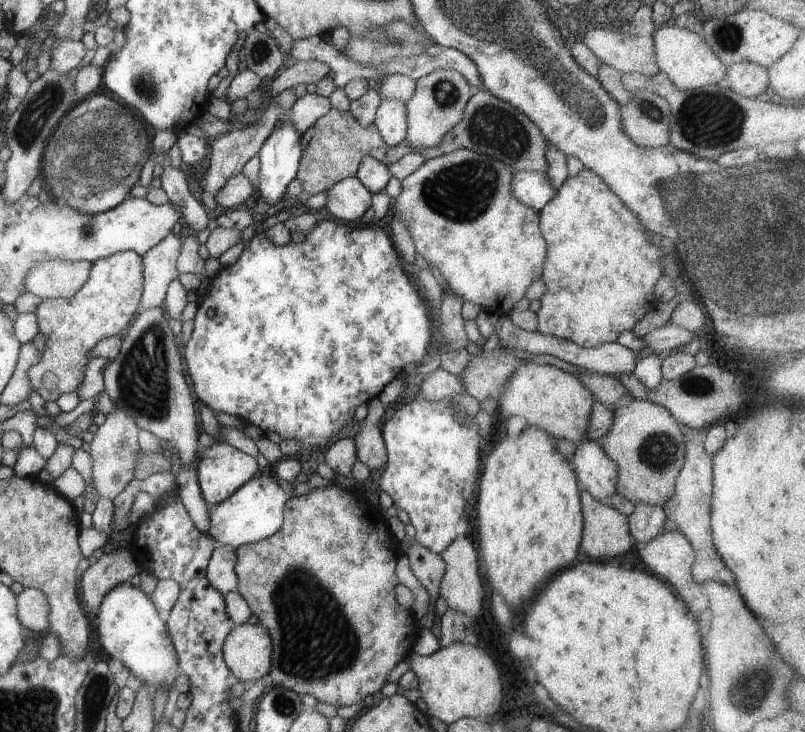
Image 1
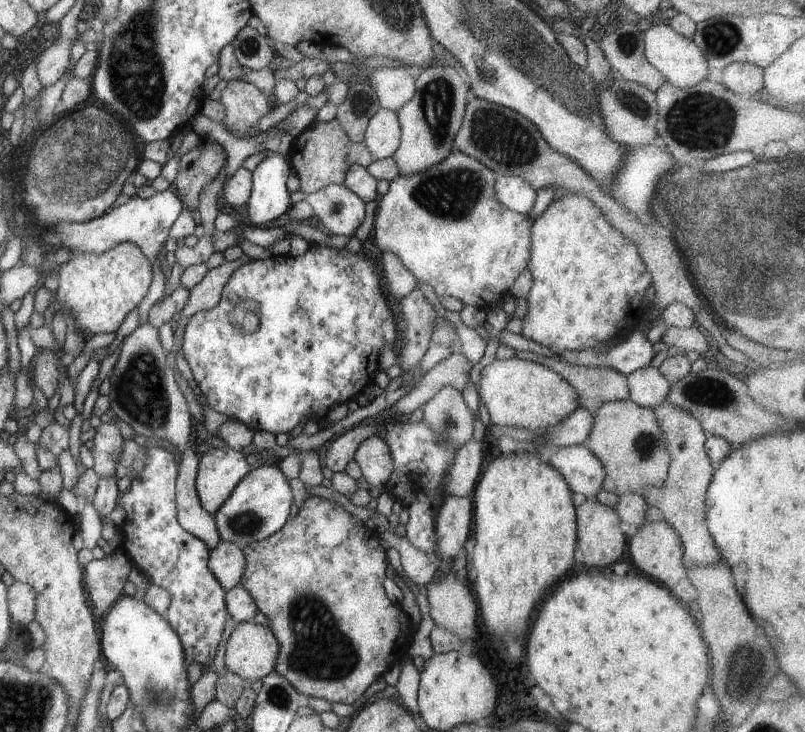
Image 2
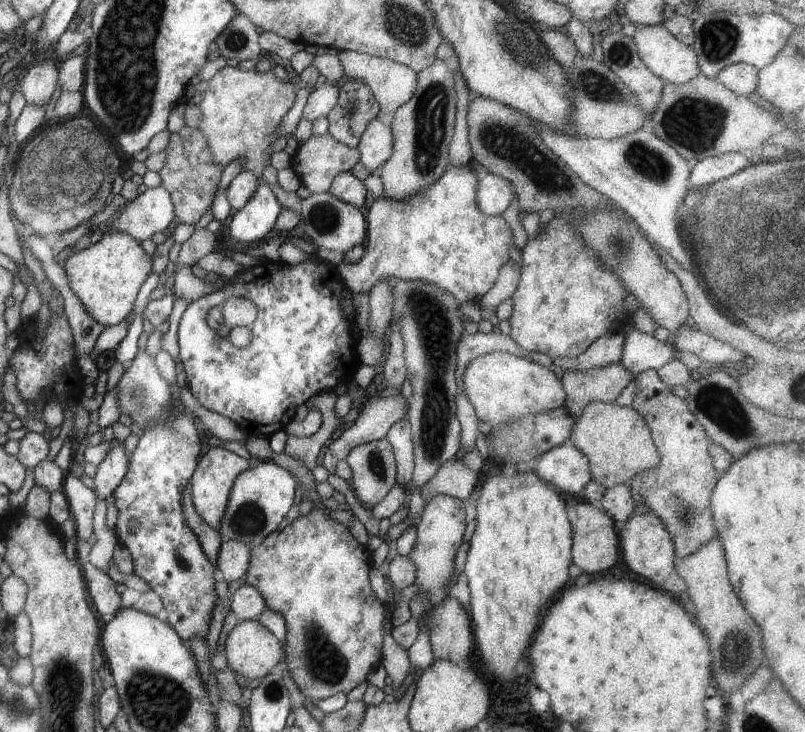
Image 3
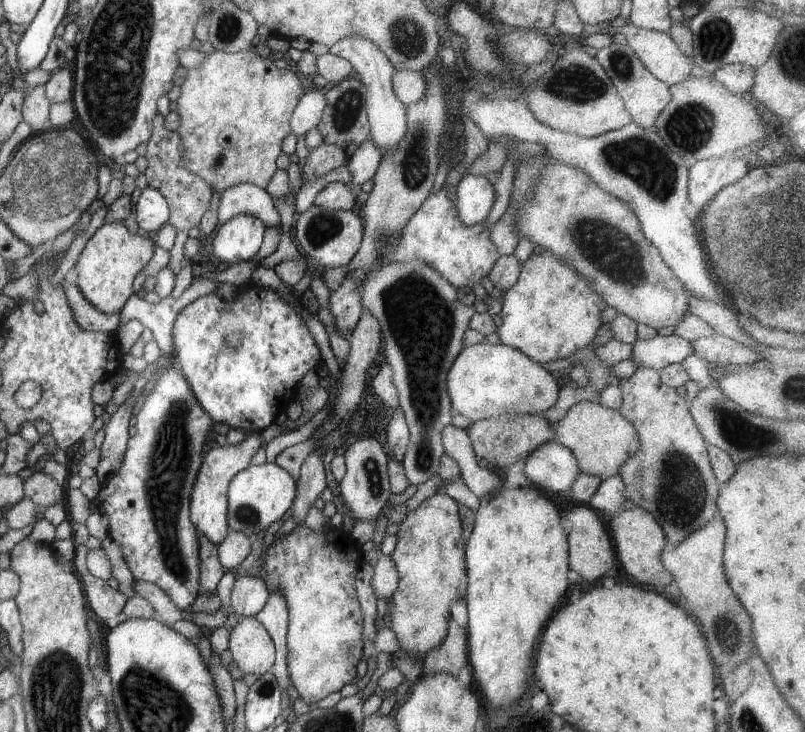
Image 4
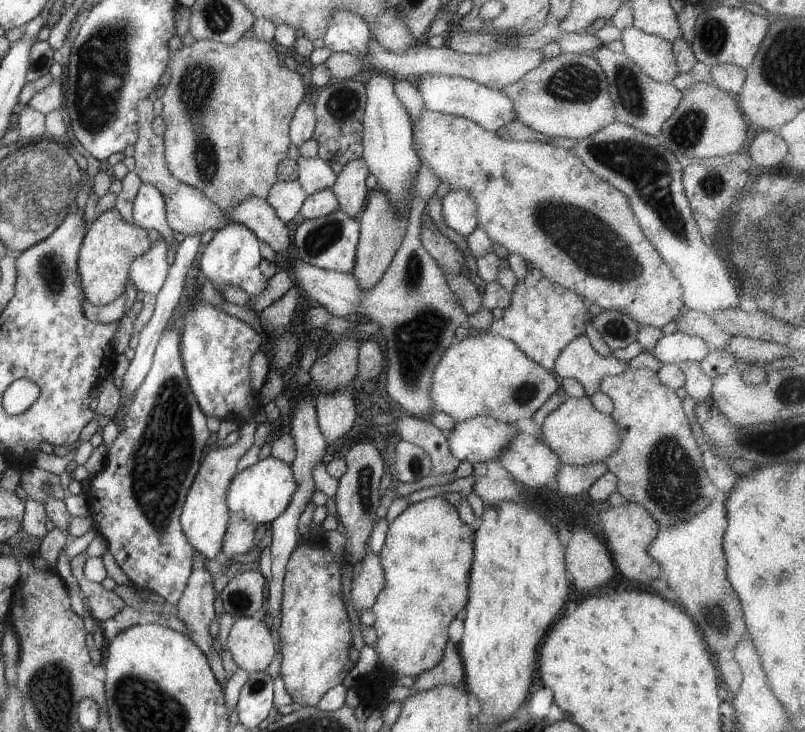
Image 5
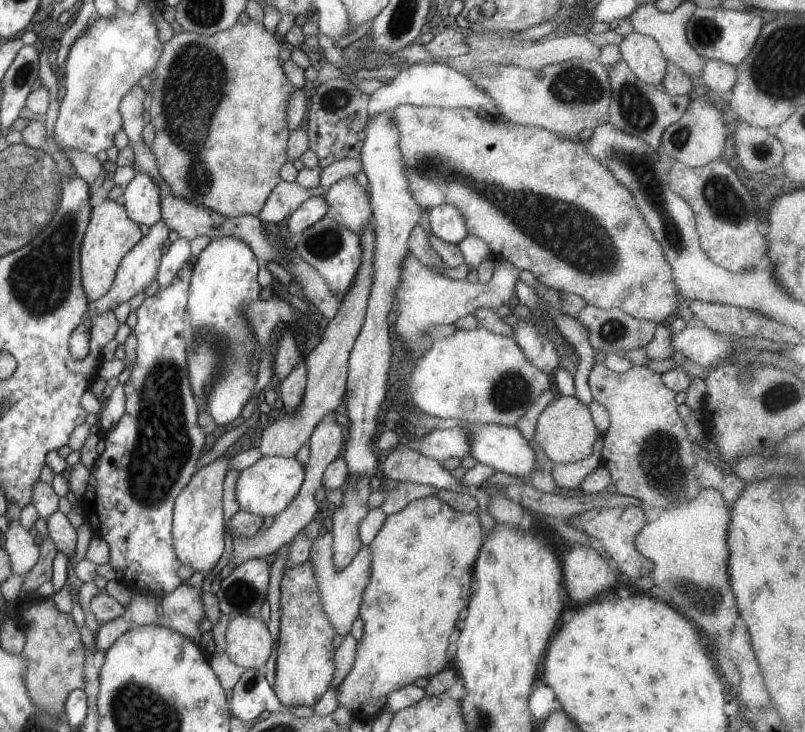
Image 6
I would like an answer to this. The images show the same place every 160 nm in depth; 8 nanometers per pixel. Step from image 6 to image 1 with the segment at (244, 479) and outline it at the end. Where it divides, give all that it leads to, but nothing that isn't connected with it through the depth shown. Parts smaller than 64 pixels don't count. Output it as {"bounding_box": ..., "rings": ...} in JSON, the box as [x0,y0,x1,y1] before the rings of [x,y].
{"bounding_box":[207,474,287,550],"rings":[[[263,474],[257,478],[251,477],[225,500],[208,507],[207,535],[219,546],[233,550],[267,538],[281,528],[287,498],[274,476]]]}

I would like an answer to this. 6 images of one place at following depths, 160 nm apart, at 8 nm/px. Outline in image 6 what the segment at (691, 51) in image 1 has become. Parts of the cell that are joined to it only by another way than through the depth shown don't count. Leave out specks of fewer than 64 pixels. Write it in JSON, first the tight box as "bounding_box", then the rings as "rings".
{"bounding_box":[618,31,667,86],"rings":[[[632,31],[623,38],[618,48],[622,61],[633,72],[633,78],[647,86],[660,85],[667,62],[653,38]]]}

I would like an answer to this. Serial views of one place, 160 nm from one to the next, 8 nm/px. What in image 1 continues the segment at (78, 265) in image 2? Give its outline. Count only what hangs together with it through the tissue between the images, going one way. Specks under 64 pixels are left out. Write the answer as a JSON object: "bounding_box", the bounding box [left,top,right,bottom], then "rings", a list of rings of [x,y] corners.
{"bounding_box":[29,250,142,402],"rings":[[[132,250],[119,251],[91,262],[88,278],[69,298],[42,298],[35,312],[37,330],[44,338],[41,359],[29,368],[33,391],[44,402],[73,393],[84,377],[88,352],[102,338],[112,337],[127,328],[136,316],[142,293],[142,257]]]}

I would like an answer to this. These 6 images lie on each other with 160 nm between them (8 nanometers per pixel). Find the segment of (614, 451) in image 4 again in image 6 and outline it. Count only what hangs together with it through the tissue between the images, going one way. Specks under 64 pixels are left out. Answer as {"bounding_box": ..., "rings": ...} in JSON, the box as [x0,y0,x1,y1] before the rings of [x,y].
{"bounding_box":[531,395,599,464],"rings":[[[557,395],[537,416],[531,440],[538,444],[535,446],[541,448],[547,459],[553,464],[565,464],[587,458],[591,454],[593,442],[599,436],[587,405],[579,402],[577,398]]]}

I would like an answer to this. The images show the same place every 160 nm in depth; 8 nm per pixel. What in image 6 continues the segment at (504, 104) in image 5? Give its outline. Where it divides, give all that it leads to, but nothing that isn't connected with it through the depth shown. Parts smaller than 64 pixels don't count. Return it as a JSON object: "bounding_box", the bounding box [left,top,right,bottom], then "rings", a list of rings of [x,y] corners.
{"bounding_box":[367,62,500,118],"rings":[[[417,62],[409,68],[401,70],[387,84],[379,86],[369,95],[367,102],[367,118],[391,111],[395,106],[401,104],[416,106],[437,106],[440,108],[469,108],[474,114],[484,118],[498,118],[500,115],[495,108],[495,102],[481,90],[474,86],[473,82],[465,77],[455,68],[439,64],[439,62]]]}

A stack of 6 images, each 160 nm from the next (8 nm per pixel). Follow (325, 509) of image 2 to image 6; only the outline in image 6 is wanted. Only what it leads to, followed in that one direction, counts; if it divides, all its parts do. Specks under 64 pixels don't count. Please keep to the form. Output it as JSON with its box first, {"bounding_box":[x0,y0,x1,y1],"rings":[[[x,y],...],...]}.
{"bounding_box":[273,562,333,707],"rings":[[[303,562],[285,569],[280,581],[279,638],[276,648],[276,666],[273,685],[275,698],[281,706],[313,707],[328,690],[333,674],[333,628],[321,610],[317,586],[313,580],[313,566]]]}

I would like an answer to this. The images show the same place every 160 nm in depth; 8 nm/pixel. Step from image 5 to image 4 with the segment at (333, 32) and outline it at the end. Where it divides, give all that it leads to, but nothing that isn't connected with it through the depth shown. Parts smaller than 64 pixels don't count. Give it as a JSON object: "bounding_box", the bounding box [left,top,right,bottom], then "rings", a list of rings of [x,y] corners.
{"bounding_box":[328,35,406,154],"rings":[[[350,35],[339,39],[328,47],[328,52],[348,60],[352,66],[353,75],[356,75],[366,88],[364,104],[370,126],[368,134],[370,141],[381,150],[382,154],[394,149],[406,129],[406,106],[393,94],[391,79],[394,68],[392,64],[377,46],[360,35]]]}

